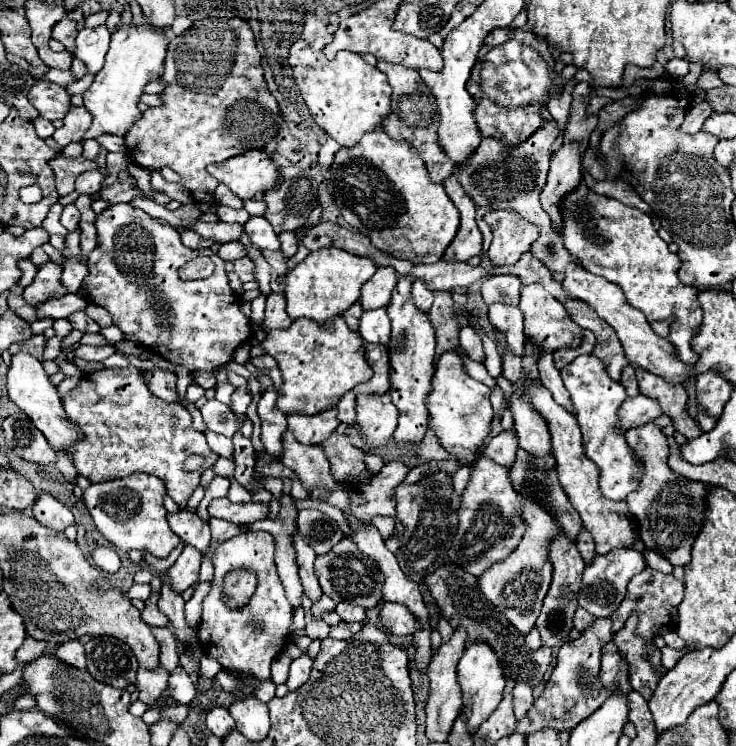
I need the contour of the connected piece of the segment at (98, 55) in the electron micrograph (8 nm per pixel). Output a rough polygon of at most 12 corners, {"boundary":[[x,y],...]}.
{"boundary":[[107,26],[83,28],[75,54],[97,74],[109,50]]}

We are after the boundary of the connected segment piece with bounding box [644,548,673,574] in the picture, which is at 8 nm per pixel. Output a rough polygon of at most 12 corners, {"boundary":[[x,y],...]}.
{"boundary":[[645,548],[647,566],[663,572],[672,572],[667,559],[655,550]]}

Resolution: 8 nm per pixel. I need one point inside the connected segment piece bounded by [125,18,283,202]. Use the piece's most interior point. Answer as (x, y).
(216, 104)

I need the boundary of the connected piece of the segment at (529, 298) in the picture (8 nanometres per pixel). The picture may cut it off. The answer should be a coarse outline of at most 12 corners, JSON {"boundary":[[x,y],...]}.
{"boundary":[[541,284],[523,286],[525,336],[553,352],[579,346],[565,306]]}

